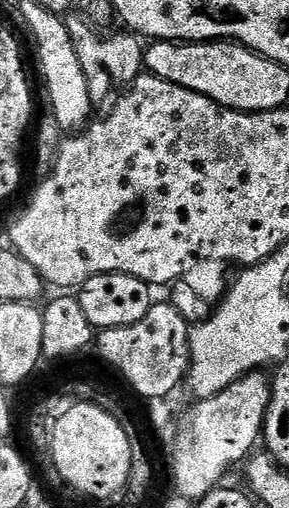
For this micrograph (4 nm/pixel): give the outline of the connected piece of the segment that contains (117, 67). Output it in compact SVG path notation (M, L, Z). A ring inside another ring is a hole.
M74 16L68 22L68 36L72 40L72 48L76 48L80 68L84 68L84 80L88 80L91 103L98 104L98 102L106 101L109 103L111 101L110 93L117 86L119 88L128 87L144 73L143 39L133 32L97 34L88 23L81 22L81 20L86 21L81 17Z

